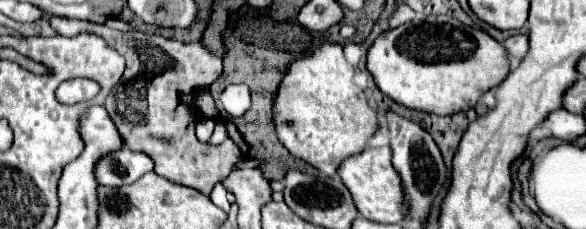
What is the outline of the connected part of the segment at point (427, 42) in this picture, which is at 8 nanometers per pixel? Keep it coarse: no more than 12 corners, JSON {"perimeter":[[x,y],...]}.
{"perimeter":[[427,16],[381,34],[367,68],[395,102],[449,116],[511,62],[485,30]]}

